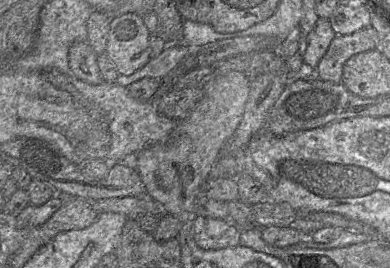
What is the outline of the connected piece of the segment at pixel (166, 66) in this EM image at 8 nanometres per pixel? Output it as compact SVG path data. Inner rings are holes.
M167 45L156 57L151 59L145 66L129 76L118 75L115 83L127 87L143 78L161 80L164 76L175 69L189 54L189 48L184 45Z

